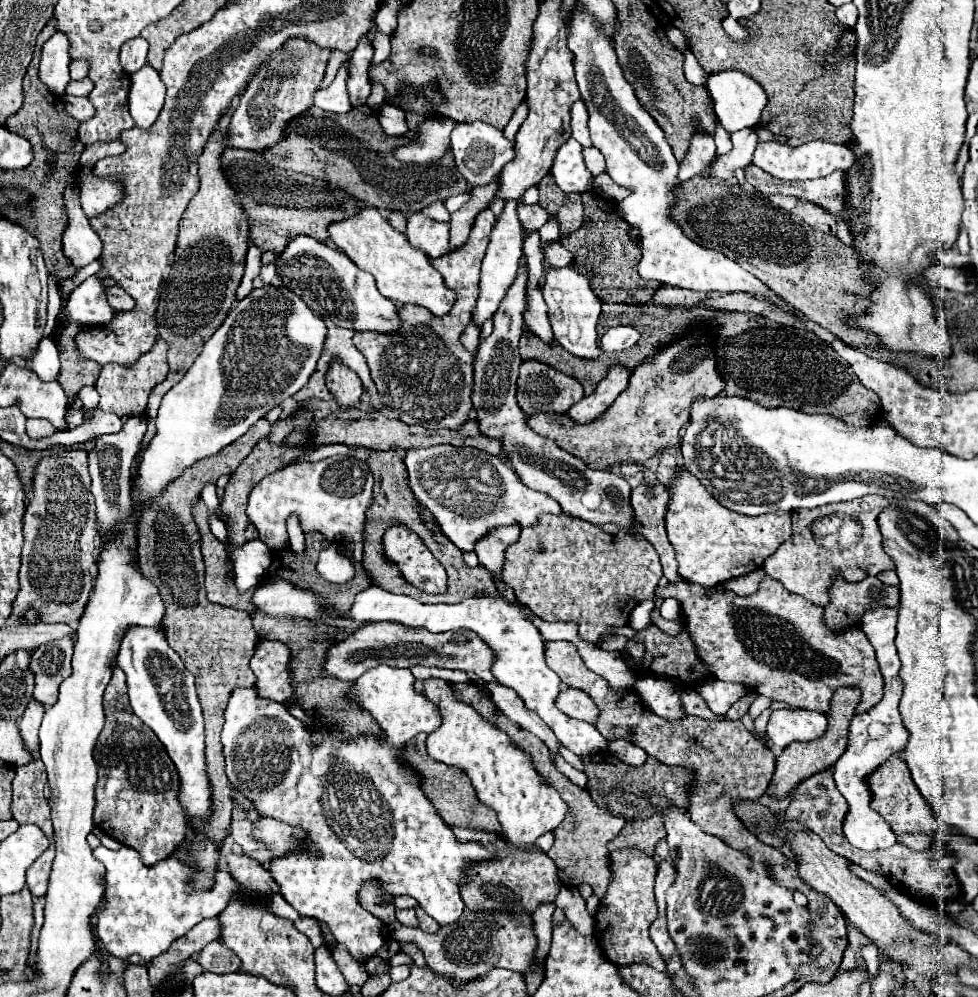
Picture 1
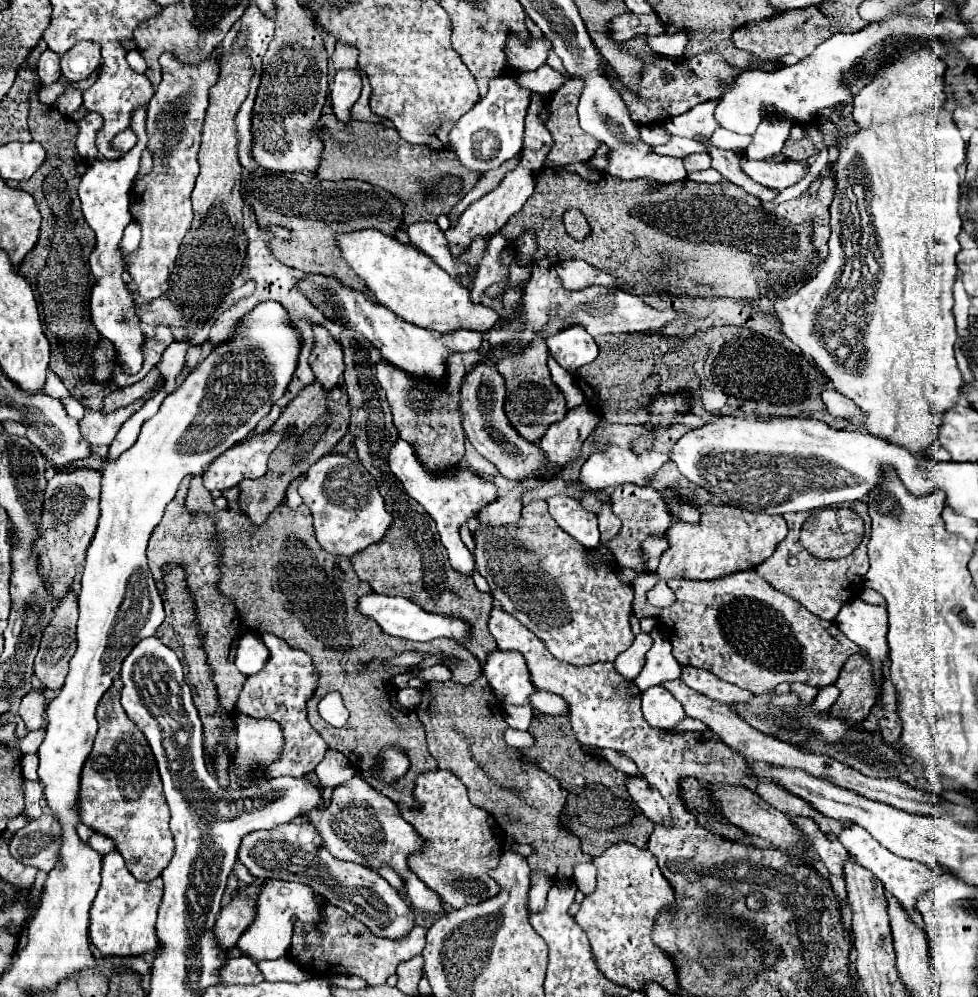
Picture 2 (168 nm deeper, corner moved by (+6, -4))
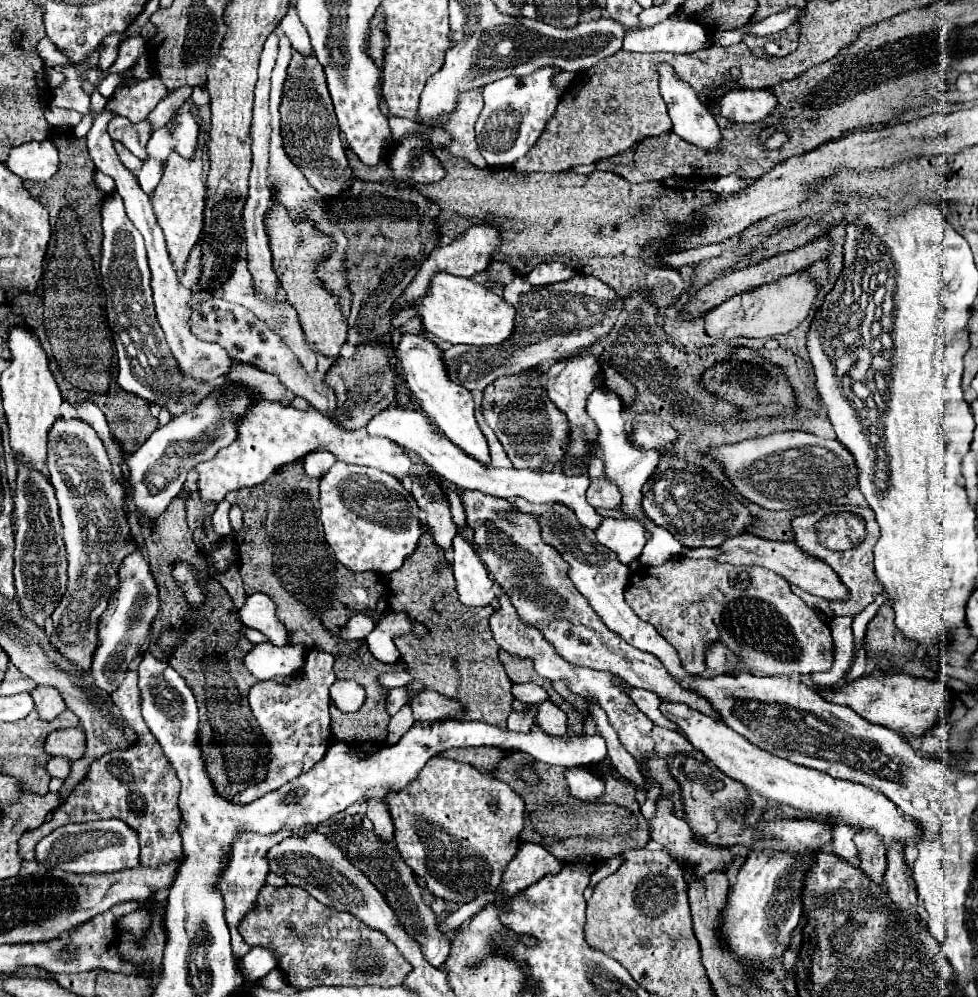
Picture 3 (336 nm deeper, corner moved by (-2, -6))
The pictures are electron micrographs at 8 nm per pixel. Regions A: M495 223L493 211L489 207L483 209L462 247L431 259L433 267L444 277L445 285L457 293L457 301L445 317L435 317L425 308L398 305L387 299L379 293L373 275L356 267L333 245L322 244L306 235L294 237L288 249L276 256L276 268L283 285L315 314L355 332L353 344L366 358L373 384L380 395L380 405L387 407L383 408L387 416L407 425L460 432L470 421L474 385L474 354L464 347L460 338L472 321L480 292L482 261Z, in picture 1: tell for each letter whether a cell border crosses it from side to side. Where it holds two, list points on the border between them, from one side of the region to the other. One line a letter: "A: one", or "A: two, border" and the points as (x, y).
A: two, border (399, 305), (400, 326), (395, 332), (355, 332)

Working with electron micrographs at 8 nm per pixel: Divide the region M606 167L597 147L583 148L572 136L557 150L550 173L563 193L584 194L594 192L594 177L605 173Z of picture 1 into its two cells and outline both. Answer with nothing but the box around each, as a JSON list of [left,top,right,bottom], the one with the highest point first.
[[550,136,594,193],[583,147,606,177]]

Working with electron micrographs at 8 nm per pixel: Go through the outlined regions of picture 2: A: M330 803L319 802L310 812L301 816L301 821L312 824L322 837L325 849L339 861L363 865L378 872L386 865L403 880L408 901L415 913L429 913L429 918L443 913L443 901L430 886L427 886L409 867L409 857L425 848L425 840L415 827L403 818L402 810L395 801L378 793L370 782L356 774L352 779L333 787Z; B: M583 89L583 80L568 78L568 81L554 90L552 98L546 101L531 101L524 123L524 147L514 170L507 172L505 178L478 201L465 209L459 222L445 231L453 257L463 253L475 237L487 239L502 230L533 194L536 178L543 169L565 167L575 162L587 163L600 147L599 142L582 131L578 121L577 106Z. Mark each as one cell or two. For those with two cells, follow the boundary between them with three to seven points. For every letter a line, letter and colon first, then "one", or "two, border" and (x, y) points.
A: one
B: two, border (549, 101), (545, 126), (552, 136), (552, 144), (546, 154), (546, 167)

